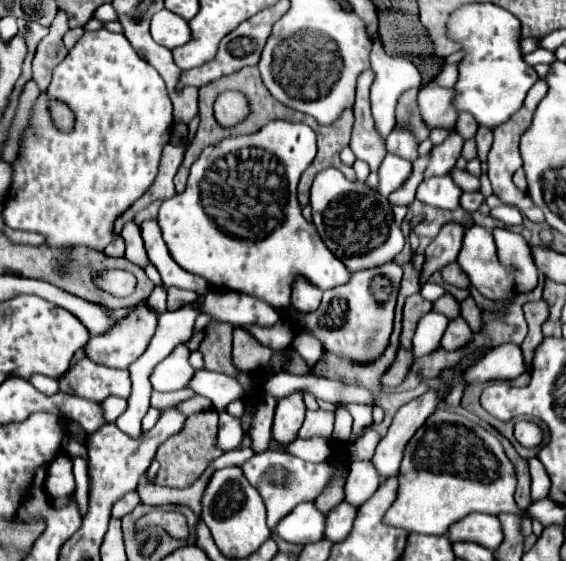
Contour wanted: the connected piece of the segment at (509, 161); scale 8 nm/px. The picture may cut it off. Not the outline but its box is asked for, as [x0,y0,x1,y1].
[487,79,547,223]

